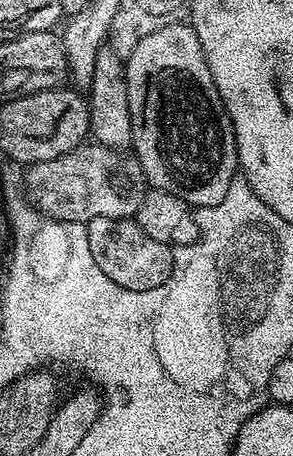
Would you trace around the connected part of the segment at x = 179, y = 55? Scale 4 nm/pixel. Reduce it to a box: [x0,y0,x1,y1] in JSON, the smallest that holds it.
[125,24,238,208]

